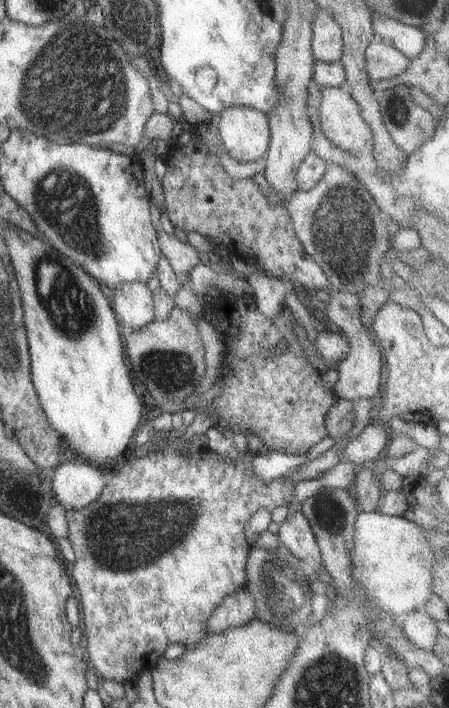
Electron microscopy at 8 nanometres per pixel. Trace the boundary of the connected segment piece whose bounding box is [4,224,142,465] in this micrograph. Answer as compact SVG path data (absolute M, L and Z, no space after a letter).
M16 224L8 225L4 240L22 292L31 361L30 376L47 421L62 433L62 440L66 440L68 448L76 452L77 458L98 465L110 463L124 453L134 440L141 426L142 412L140 398L133 388L134 380L124 364L124 346L120 340L124 335L118 329L117 314L100 290L99 281L84 272L72 259L63 257L41 233L32 235Z

